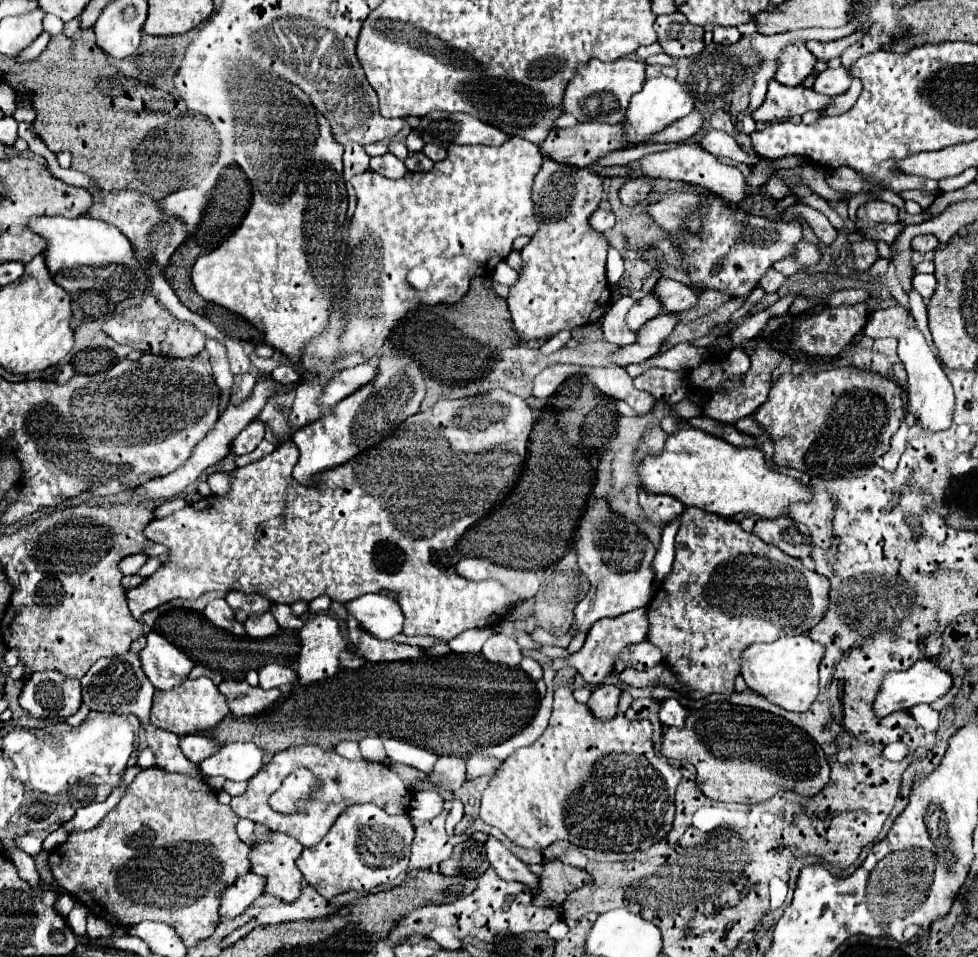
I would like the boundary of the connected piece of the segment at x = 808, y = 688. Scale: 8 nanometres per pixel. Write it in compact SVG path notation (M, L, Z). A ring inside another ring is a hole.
M780 637L772 643L752 643L740 655L742 677L746 685L766 697L770 703L780 705L788 711L808 711L820 693L818 685L818 665L824 655L820 643L814 643L810 637Z

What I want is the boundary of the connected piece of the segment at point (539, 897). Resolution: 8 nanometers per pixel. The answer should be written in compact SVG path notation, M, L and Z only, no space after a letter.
M558 859L546 861L538 877L540 883L538 889L534 889L534 903L540 907L560 907L566 901L568 893L590 883L590 875L584 869L576 869Z

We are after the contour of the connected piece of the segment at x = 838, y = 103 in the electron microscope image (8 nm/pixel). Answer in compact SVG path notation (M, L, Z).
M854 77L854 79L852 79L850 89L848 89L846 93L842 93L842 95L834 97L834 99L832 99L832 103L830 103L830 107L826 107L822 113L824 113L824 115L838 115L838 113L848 111L848 109L856 103L856 99L858 99L860 91L862 91L862 83L860 83L860 79L856 79L856 77Z

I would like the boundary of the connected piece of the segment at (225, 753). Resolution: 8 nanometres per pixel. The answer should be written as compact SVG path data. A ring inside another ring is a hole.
M252 741L227 743L199 768L206 777L222 776L232 781L248 781L264 765L266 751Z

